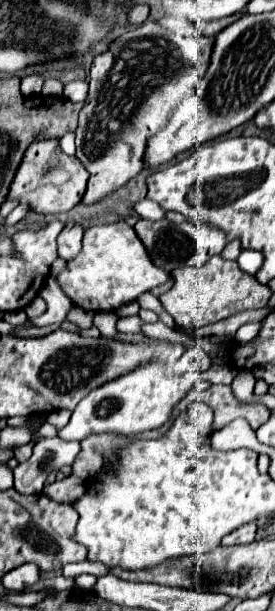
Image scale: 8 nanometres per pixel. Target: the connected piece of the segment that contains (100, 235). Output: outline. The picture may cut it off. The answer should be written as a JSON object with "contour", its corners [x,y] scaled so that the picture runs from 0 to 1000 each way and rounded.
{"contour":[[[433,360],[309,376],[287,419],[244,429],[244,439],[215,448],[207,458],[273,501],[338,511],[382,511],[484,494],[513,478],[607,462],[607,448],[549,429],[491,376],[455,360]]]}

